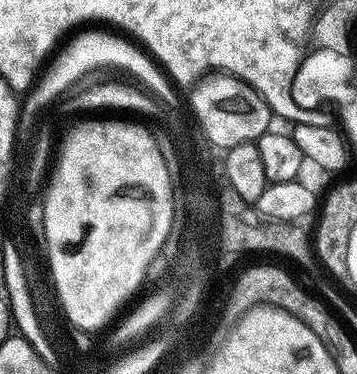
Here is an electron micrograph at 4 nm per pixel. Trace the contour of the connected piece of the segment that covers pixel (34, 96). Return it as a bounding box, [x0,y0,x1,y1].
[18,27,171,135]

